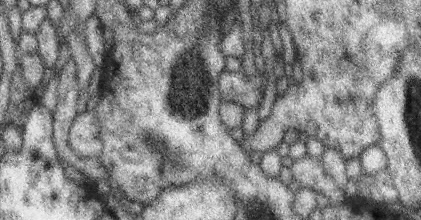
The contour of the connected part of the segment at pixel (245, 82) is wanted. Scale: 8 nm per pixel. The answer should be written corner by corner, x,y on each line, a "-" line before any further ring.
243,69
228,72
223,71
217,76
217,89
221,99
227,102
238,103
243,108
257,108
263,96
260,87
263,82
257,70
252,77
247,77

